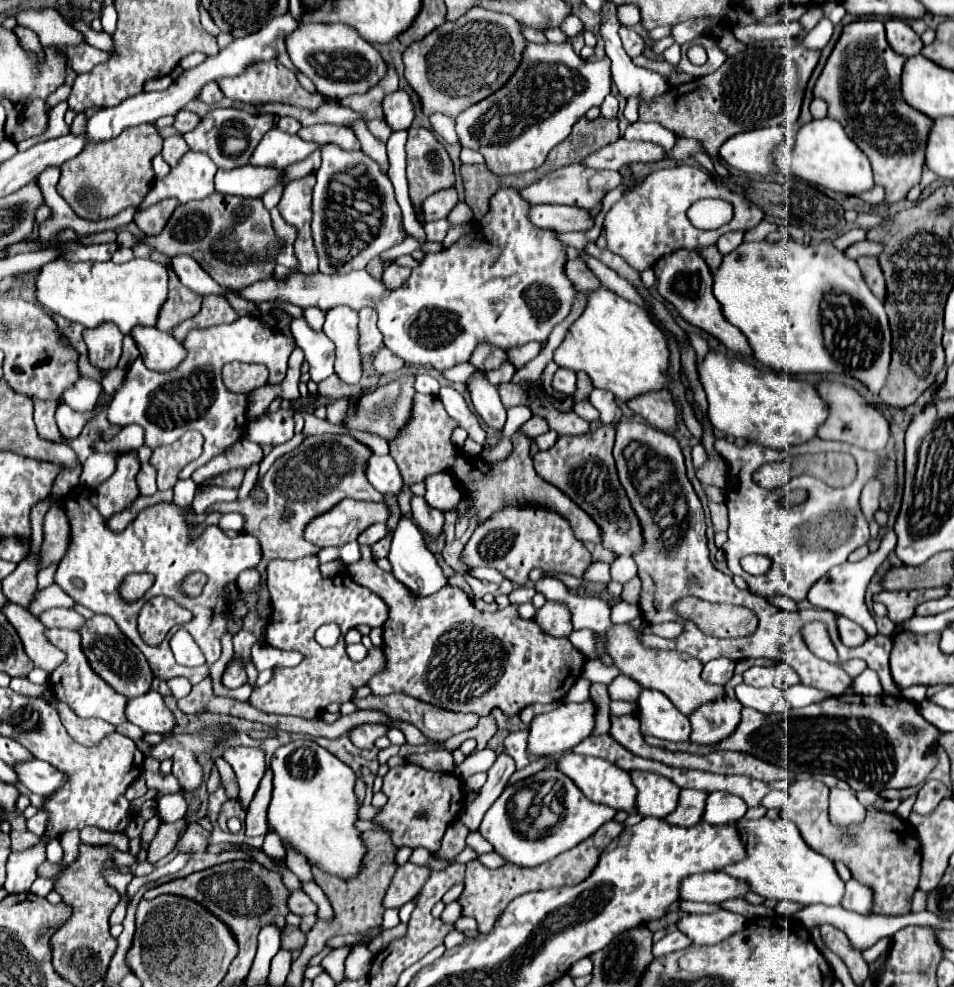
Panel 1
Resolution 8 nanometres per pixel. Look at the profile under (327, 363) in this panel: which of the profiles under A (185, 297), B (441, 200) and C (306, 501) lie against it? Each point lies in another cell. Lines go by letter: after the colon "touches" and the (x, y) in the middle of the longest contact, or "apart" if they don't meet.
A: apart
B: apart
C: apart

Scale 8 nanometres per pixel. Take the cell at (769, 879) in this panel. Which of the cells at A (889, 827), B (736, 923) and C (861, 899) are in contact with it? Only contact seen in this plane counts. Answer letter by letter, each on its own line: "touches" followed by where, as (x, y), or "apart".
A: touches (809, 845)
B: apart
C: touches (843, 894)

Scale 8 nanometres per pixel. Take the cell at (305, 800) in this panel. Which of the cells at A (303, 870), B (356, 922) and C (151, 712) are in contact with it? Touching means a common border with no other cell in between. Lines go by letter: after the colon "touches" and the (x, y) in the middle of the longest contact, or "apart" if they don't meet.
A: touches (302, 854)
B: touches (352, 877)
C: apart

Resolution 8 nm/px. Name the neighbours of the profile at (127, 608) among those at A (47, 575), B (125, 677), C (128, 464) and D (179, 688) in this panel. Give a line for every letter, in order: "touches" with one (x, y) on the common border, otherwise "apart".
A: touches (55, 572)
B: touches (130, 640)
C: touches (97, 510)
D: touches (183, 677)

